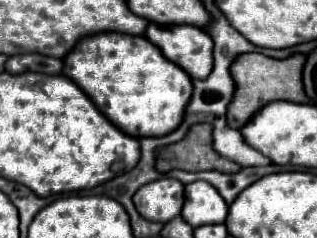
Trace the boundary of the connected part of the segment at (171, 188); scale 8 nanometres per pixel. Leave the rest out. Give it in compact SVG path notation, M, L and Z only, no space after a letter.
M159 178L139 188L133 196L137 212L151 222L169 222L181 214L185 202L185 186L175 178Z

